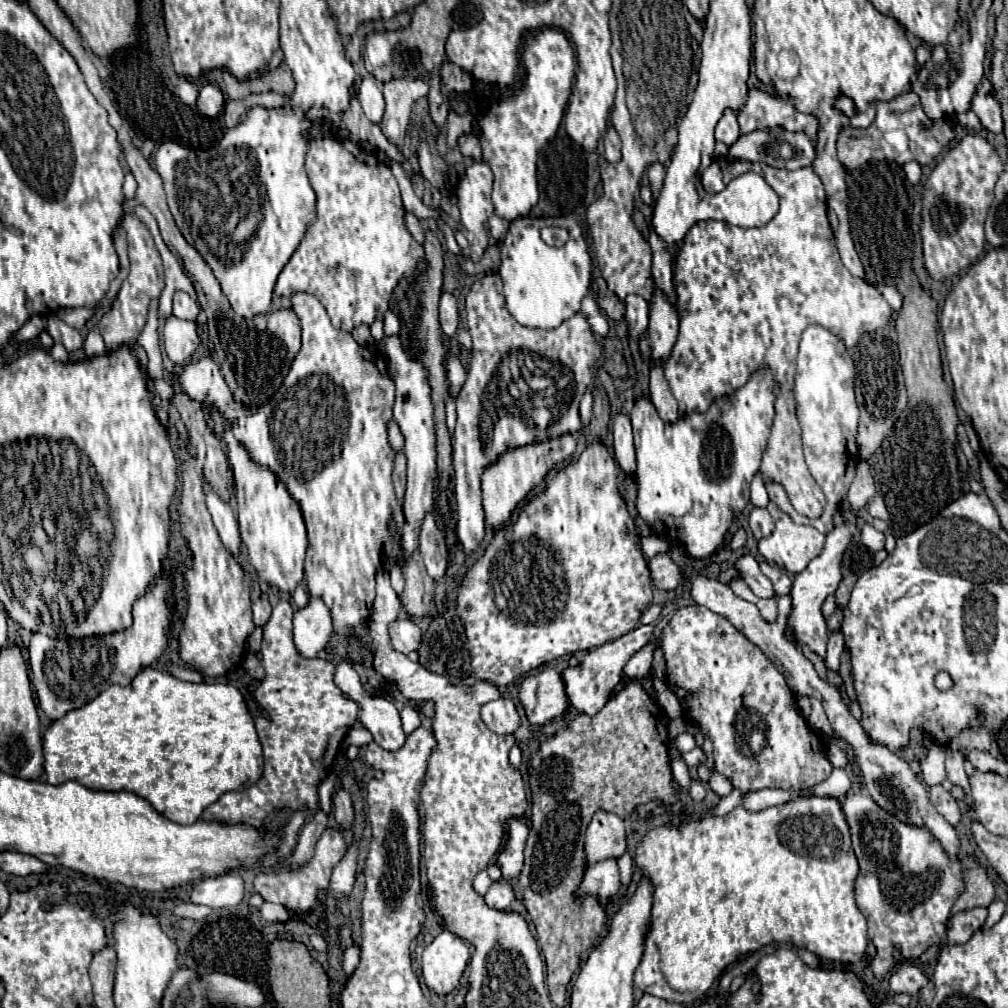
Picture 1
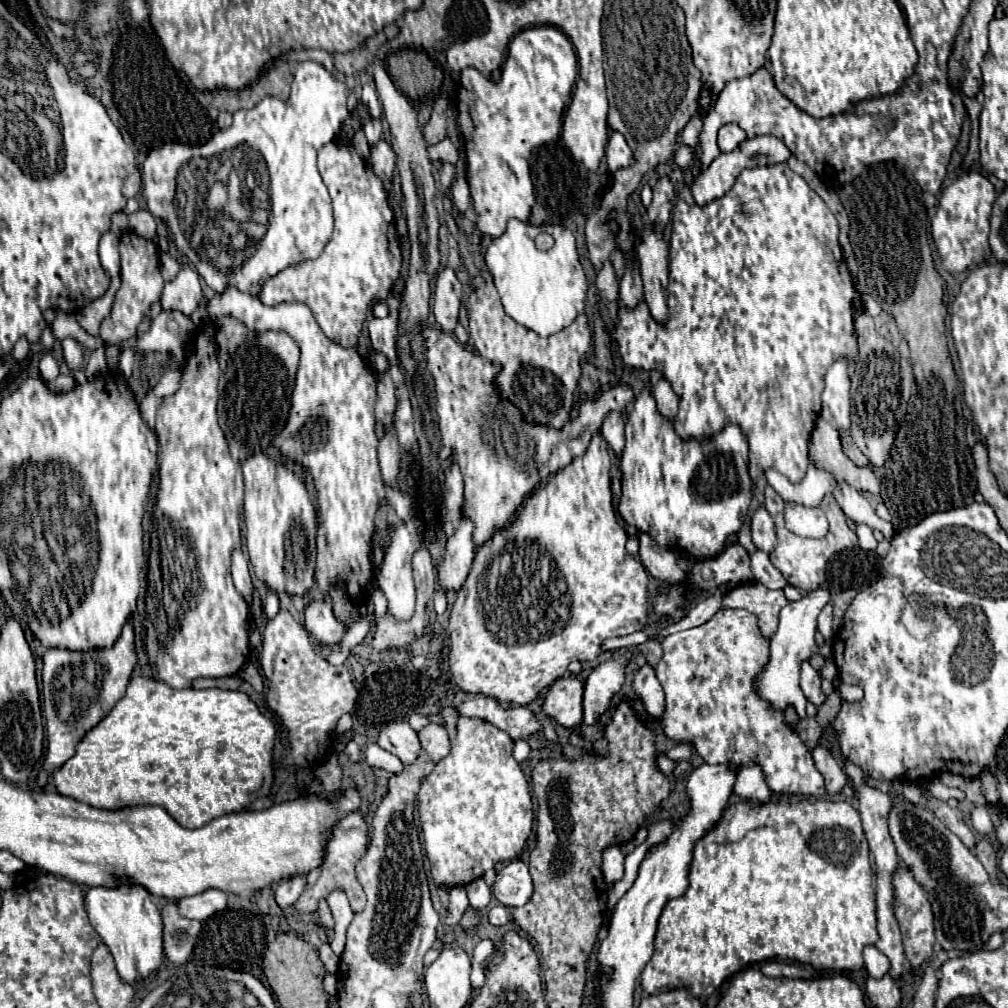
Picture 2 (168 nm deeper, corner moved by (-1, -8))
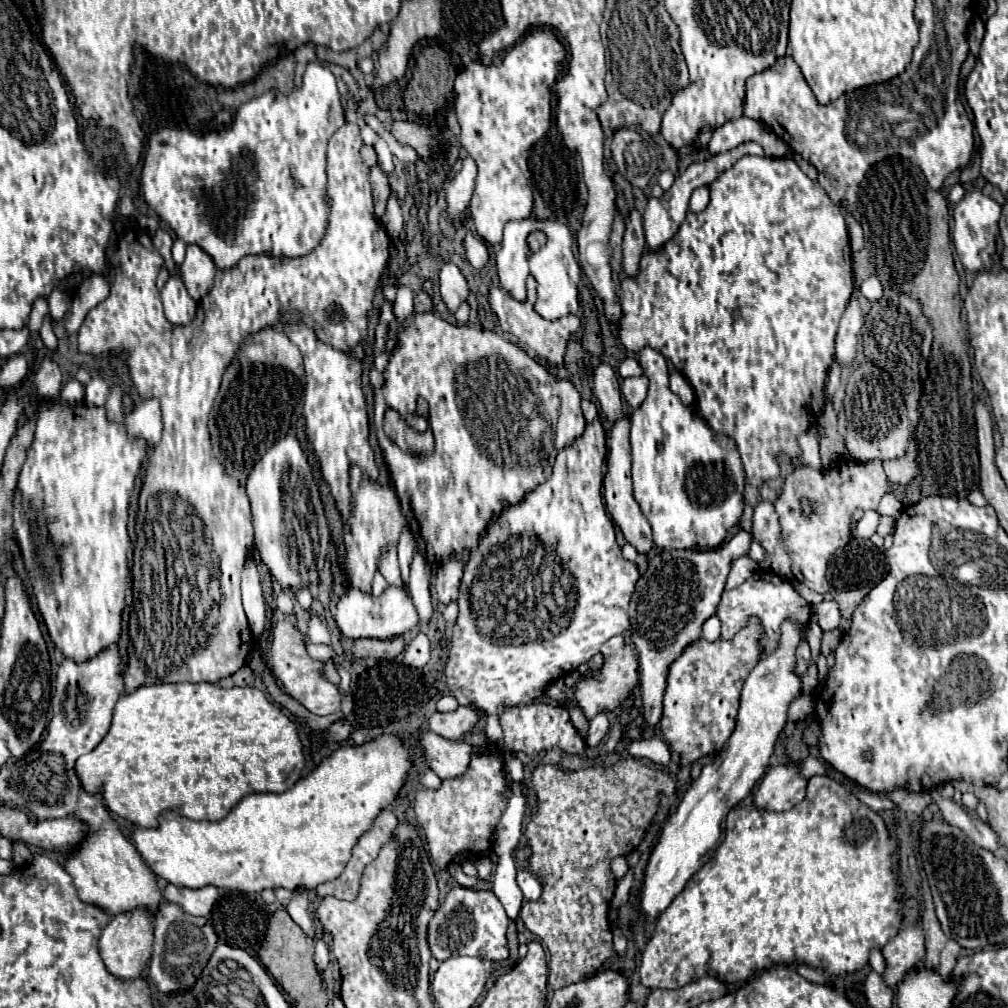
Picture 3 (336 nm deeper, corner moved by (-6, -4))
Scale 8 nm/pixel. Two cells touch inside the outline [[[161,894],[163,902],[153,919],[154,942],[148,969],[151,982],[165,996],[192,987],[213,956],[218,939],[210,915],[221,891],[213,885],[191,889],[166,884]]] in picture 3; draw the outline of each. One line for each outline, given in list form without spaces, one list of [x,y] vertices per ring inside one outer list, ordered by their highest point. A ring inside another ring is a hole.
[[[166,884],[161,894],[163,901],[178,904],[187,914],[207,918],[210,918],[213,906],[221,897],[221,891],[213,885],[191,889]]]
[[[165,901],[161,903],[153,919],[153,936],[149,977],[164,996],[192,987],[218,945],[217,934],[210,918],[192,916],[184,912],[178,904]]]

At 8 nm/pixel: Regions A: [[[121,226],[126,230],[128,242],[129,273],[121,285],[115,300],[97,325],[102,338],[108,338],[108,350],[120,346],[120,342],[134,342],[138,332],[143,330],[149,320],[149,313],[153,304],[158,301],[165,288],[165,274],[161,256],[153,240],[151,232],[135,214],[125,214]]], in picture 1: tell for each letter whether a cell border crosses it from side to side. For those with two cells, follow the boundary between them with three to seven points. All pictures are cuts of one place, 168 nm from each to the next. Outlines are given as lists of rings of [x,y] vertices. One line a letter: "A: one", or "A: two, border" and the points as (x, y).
A: one

